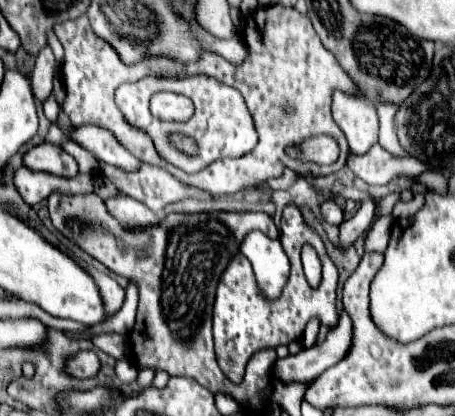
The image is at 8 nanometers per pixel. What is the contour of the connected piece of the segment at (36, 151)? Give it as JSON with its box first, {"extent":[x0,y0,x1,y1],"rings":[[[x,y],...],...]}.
{"extent":[24,142,78,178],"rings":[[[50,142],[36,144],[24,156],[24,166],[66,178],[78,174],[78,162],[74,160],[74,156],[66,156],[58,144],[50,144]]]}

